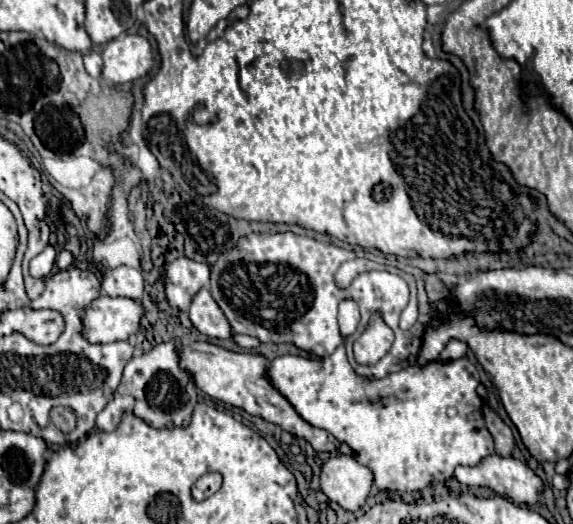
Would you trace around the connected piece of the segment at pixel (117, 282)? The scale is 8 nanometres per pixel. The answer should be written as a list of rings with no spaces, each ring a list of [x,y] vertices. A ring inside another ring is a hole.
[[[94,261],[94,267],[102,273],[102,289],[110,297],[132,297],[140,299],[144,293],[144,279],[138,269],[120,265],[116,269],[106,269],[102,263]]]

